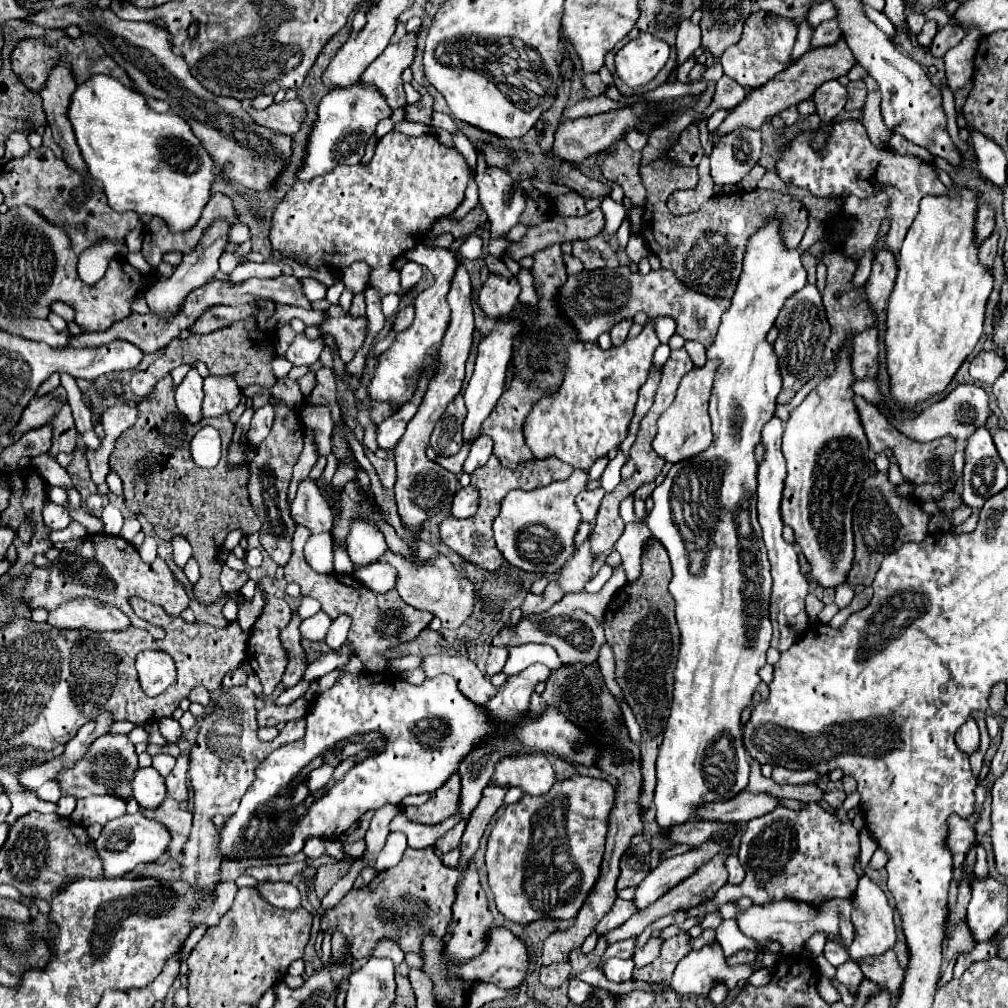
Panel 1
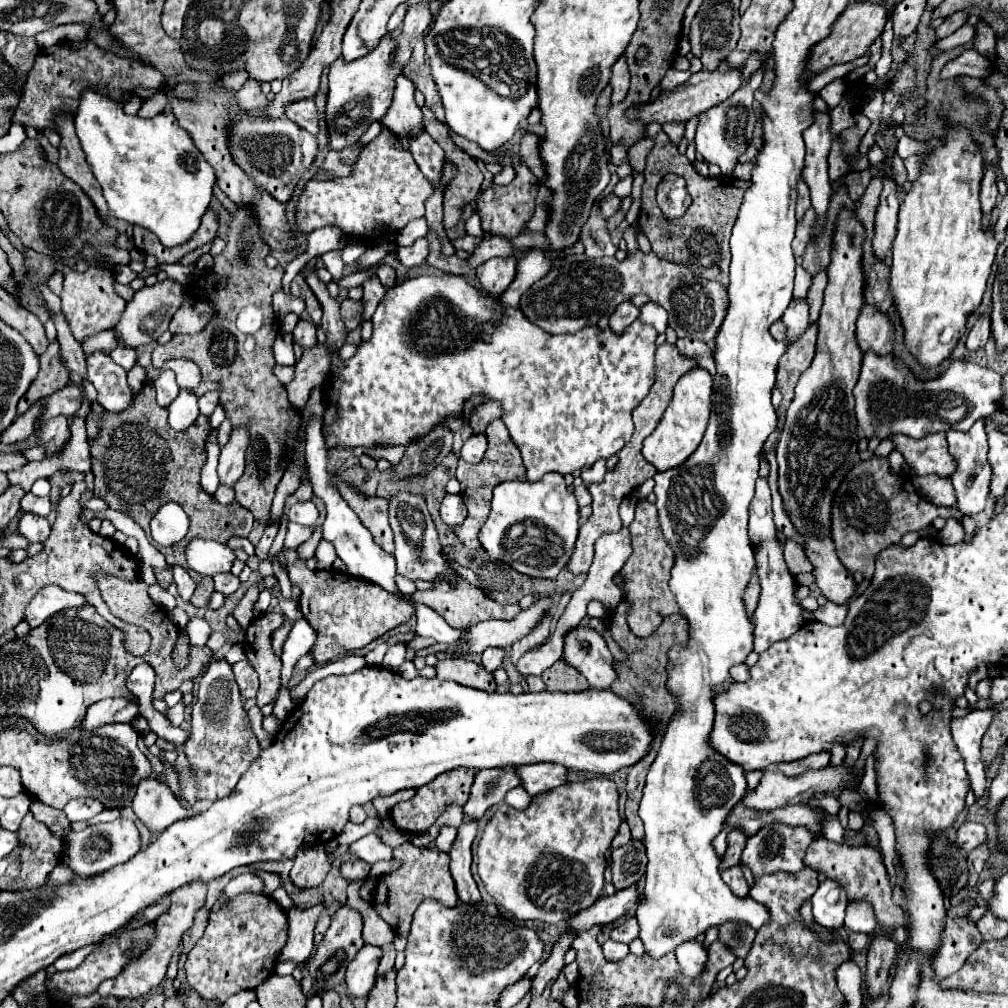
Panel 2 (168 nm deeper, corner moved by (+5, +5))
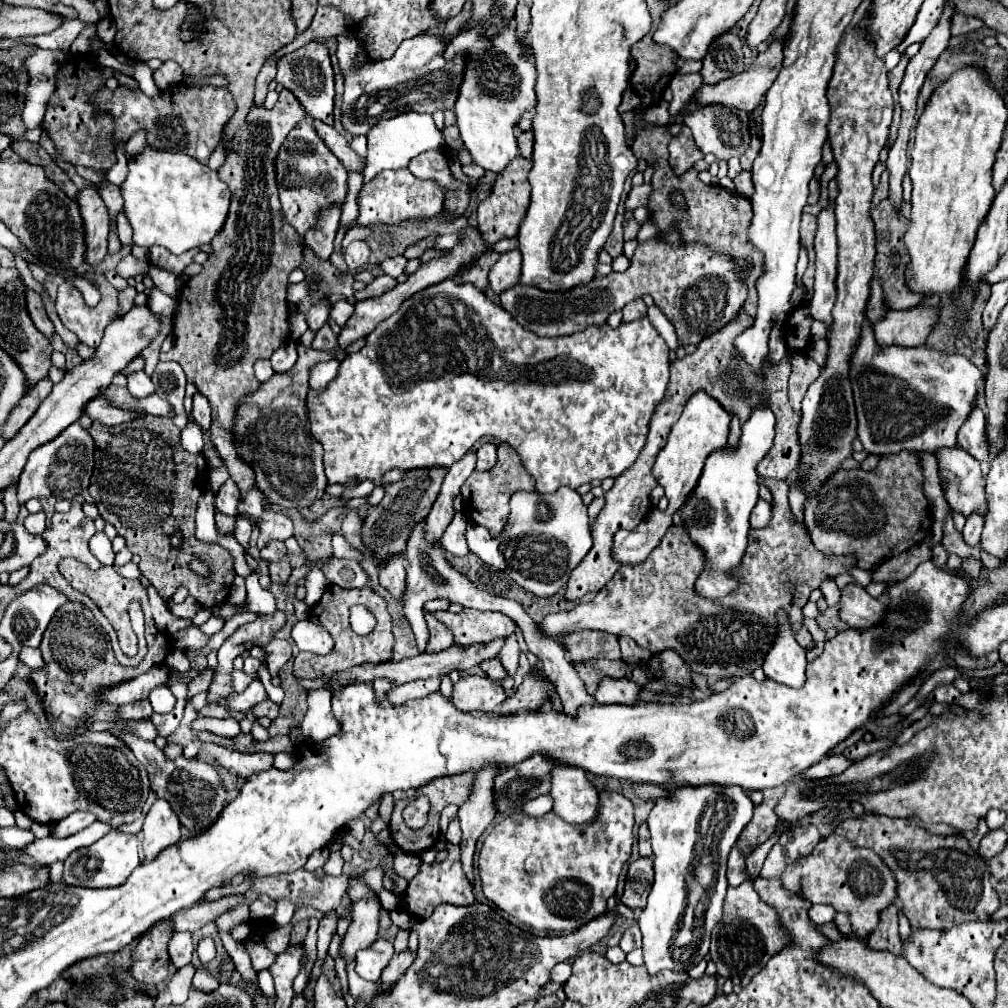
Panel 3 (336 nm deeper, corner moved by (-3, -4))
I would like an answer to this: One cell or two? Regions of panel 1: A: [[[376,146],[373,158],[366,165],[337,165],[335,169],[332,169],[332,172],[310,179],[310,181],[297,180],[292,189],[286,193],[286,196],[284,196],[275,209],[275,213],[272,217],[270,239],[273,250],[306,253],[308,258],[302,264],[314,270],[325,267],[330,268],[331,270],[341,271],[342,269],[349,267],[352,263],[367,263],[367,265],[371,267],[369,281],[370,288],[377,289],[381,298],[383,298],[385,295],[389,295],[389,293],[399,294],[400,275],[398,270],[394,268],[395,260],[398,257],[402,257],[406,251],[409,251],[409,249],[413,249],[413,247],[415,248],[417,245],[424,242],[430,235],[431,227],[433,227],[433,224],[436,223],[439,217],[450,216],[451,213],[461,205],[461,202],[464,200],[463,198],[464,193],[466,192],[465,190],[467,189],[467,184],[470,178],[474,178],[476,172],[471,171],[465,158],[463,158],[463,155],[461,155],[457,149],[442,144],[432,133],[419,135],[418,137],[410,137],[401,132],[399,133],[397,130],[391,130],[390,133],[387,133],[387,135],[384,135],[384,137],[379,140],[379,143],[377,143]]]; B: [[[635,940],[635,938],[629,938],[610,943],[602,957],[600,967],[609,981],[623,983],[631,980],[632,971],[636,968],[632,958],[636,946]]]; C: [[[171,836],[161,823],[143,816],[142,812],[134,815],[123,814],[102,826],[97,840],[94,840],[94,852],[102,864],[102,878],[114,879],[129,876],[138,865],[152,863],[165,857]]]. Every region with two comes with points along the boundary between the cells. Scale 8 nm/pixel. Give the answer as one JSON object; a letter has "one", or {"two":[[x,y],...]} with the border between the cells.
{"A":"one","B":{"two":[[631,958],[614,956],[607,958],[602,963]]},"C":"one"}

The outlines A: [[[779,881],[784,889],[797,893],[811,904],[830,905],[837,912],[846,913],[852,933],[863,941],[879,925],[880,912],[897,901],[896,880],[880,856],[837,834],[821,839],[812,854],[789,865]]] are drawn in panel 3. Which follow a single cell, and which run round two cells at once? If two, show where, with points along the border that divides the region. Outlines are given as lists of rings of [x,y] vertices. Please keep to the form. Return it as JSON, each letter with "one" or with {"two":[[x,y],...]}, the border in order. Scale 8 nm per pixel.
{"A":"one"}

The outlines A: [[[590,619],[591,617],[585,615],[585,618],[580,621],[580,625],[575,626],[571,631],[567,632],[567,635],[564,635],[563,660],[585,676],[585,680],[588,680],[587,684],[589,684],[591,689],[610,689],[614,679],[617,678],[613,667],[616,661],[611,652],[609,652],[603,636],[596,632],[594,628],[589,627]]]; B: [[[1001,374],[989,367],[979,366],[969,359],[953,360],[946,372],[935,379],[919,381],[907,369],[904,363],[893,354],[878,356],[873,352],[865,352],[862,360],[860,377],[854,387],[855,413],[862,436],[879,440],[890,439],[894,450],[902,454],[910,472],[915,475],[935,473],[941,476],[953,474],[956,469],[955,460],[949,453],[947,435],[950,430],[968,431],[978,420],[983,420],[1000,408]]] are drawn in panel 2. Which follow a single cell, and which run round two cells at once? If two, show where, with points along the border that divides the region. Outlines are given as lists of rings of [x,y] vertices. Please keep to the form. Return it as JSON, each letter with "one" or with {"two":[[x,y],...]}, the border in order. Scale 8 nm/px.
{"A":"one","B":{"two":[[947,434],[944,431],[935,431],[919,438],[904,434],[892,434],[888,437]]}}

